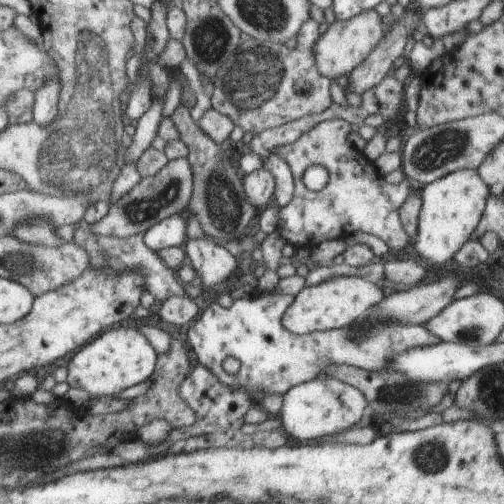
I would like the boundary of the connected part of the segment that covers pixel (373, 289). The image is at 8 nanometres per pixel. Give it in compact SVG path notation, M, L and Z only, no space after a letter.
M356 276L332 277L320 284L304 287L286 312L283 325L299 335L350 327L354 322L366 318L369 310L376 307L380 300L384 300L384 292L368 279Z

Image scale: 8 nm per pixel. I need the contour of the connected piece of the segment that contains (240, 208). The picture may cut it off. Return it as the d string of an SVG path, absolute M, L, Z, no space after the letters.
M180 103L170 116L181 130L181 139L189 150L187 158L194 170L193 194L185 215L196 216L205 234L219 244L240 240L249 231L248 224L258 209L247 201L243 180L229 163L230 148L214 143L192 119L190 109Z

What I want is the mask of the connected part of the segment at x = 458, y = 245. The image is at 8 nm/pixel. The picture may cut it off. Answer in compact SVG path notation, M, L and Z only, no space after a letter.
M462 169L419 188L424 204L421 205L414 248L422 260L427 260L429 268L452 260L472 236L489 200L488 187L477 169Z

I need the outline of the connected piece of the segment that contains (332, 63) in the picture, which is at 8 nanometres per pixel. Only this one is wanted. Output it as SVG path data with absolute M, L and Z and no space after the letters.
M370 9L348 20L335 20L328 27L325 27L322 38L317 40L314 48L315 63L319 73L328 77L333 84L337 83L337 77L343 74L350 74L358 65L369 58L369 54L380 44L384 36L382 30L382 18L375 9Z

